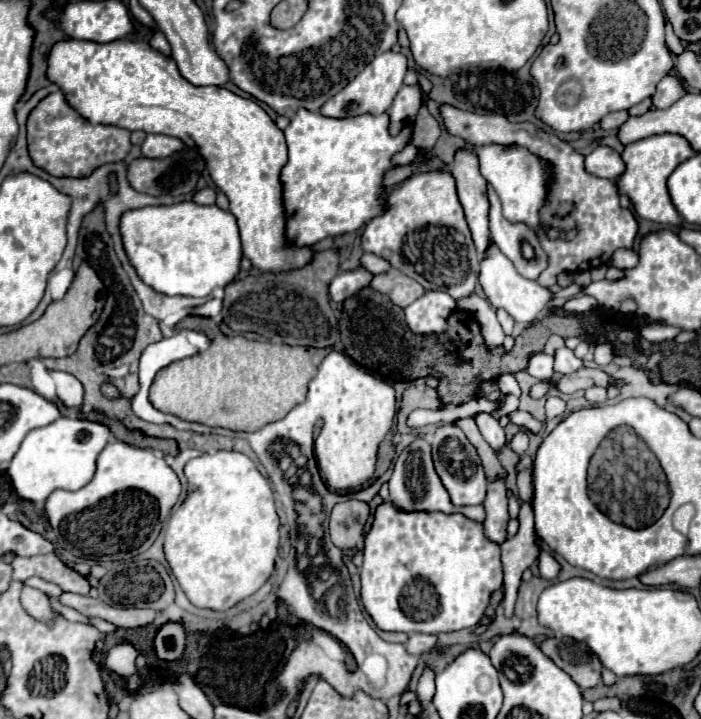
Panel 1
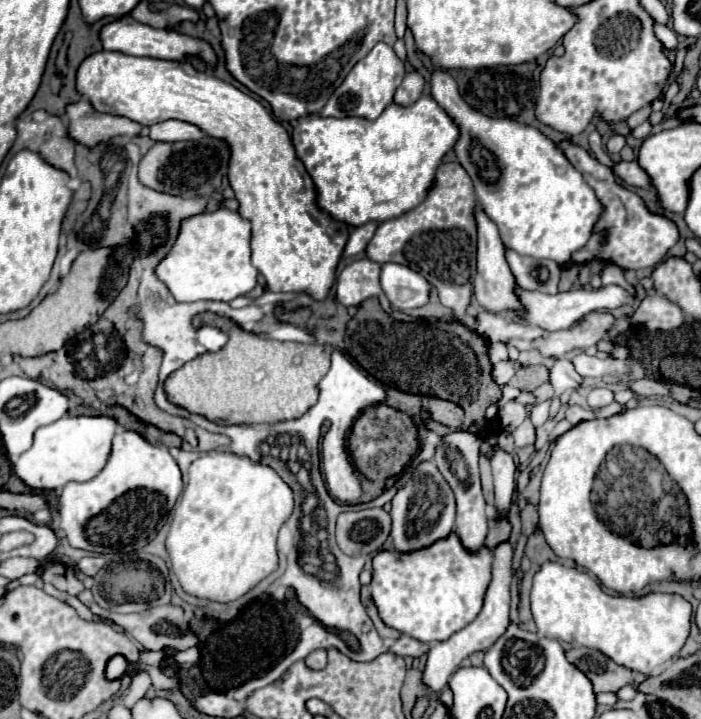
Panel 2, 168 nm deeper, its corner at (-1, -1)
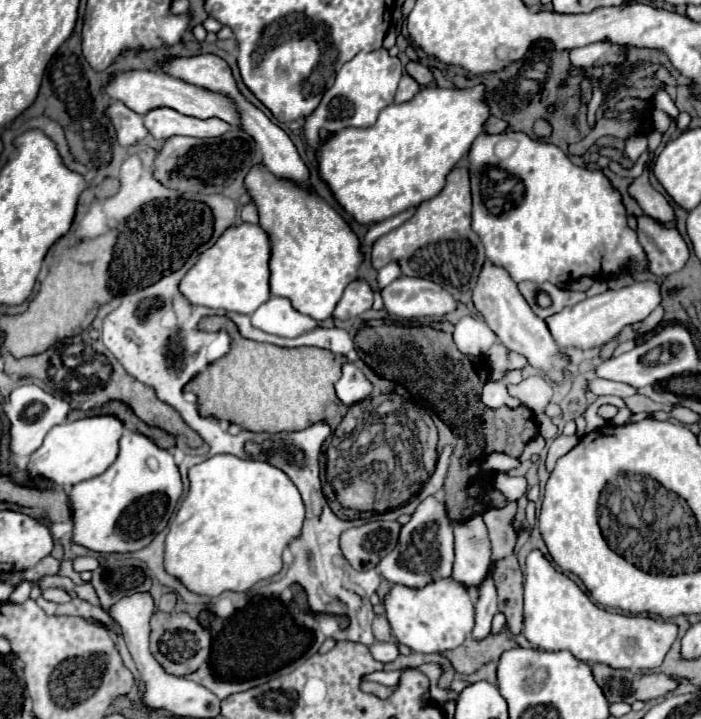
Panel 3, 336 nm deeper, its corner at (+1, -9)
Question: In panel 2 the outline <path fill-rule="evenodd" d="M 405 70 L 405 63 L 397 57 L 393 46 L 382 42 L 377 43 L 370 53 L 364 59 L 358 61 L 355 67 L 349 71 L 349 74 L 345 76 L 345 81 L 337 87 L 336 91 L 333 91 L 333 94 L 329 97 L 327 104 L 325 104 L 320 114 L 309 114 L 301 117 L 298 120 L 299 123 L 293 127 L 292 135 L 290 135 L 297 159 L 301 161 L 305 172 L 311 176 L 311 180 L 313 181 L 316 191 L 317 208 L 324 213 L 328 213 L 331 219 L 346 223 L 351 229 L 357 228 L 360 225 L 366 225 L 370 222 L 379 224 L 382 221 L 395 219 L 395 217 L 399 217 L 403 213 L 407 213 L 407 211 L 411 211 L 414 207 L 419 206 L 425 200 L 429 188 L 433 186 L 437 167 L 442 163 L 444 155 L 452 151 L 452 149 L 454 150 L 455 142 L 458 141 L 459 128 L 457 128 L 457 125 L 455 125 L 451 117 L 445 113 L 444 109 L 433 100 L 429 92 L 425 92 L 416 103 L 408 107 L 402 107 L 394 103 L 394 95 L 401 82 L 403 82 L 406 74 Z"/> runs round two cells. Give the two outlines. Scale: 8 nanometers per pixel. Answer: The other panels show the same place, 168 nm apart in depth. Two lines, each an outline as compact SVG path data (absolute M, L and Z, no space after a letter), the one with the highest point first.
M377 43L375 47L358 61L355 67L345 76L345 81L333 91L331 97L320 112L323 117L342 118L349 116L375 120L385 108L394 102L394 95L405 77L405 63L399 59L393 46Z
M425 92L413 105L402 107L392 102L375 120L349 116L342 118L309 114L293 127L292 143L297 159L311 176L316 191L317 208L331 219L346 223L351 229L370 222L395 219L419 206L433 186L437 167L458 141L459 128L444 109Z

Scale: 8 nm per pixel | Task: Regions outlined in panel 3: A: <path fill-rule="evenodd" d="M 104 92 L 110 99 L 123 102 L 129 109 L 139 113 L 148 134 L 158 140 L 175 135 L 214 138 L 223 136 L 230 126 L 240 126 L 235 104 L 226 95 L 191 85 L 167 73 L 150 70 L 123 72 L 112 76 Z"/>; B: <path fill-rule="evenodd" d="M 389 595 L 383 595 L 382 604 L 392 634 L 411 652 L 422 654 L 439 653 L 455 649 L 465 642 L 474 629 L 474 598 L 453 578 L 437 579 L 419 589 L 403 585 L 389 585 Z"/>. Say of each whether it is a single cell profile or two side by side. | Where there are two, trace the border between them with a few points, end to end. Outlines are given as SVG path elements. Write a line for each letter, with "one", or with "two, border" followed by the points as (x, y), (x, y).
A: two, border (141, 115), (157, 106), (168, 106), (180, 113), (198, 118), (215, 116), (230, 125)
B: one

